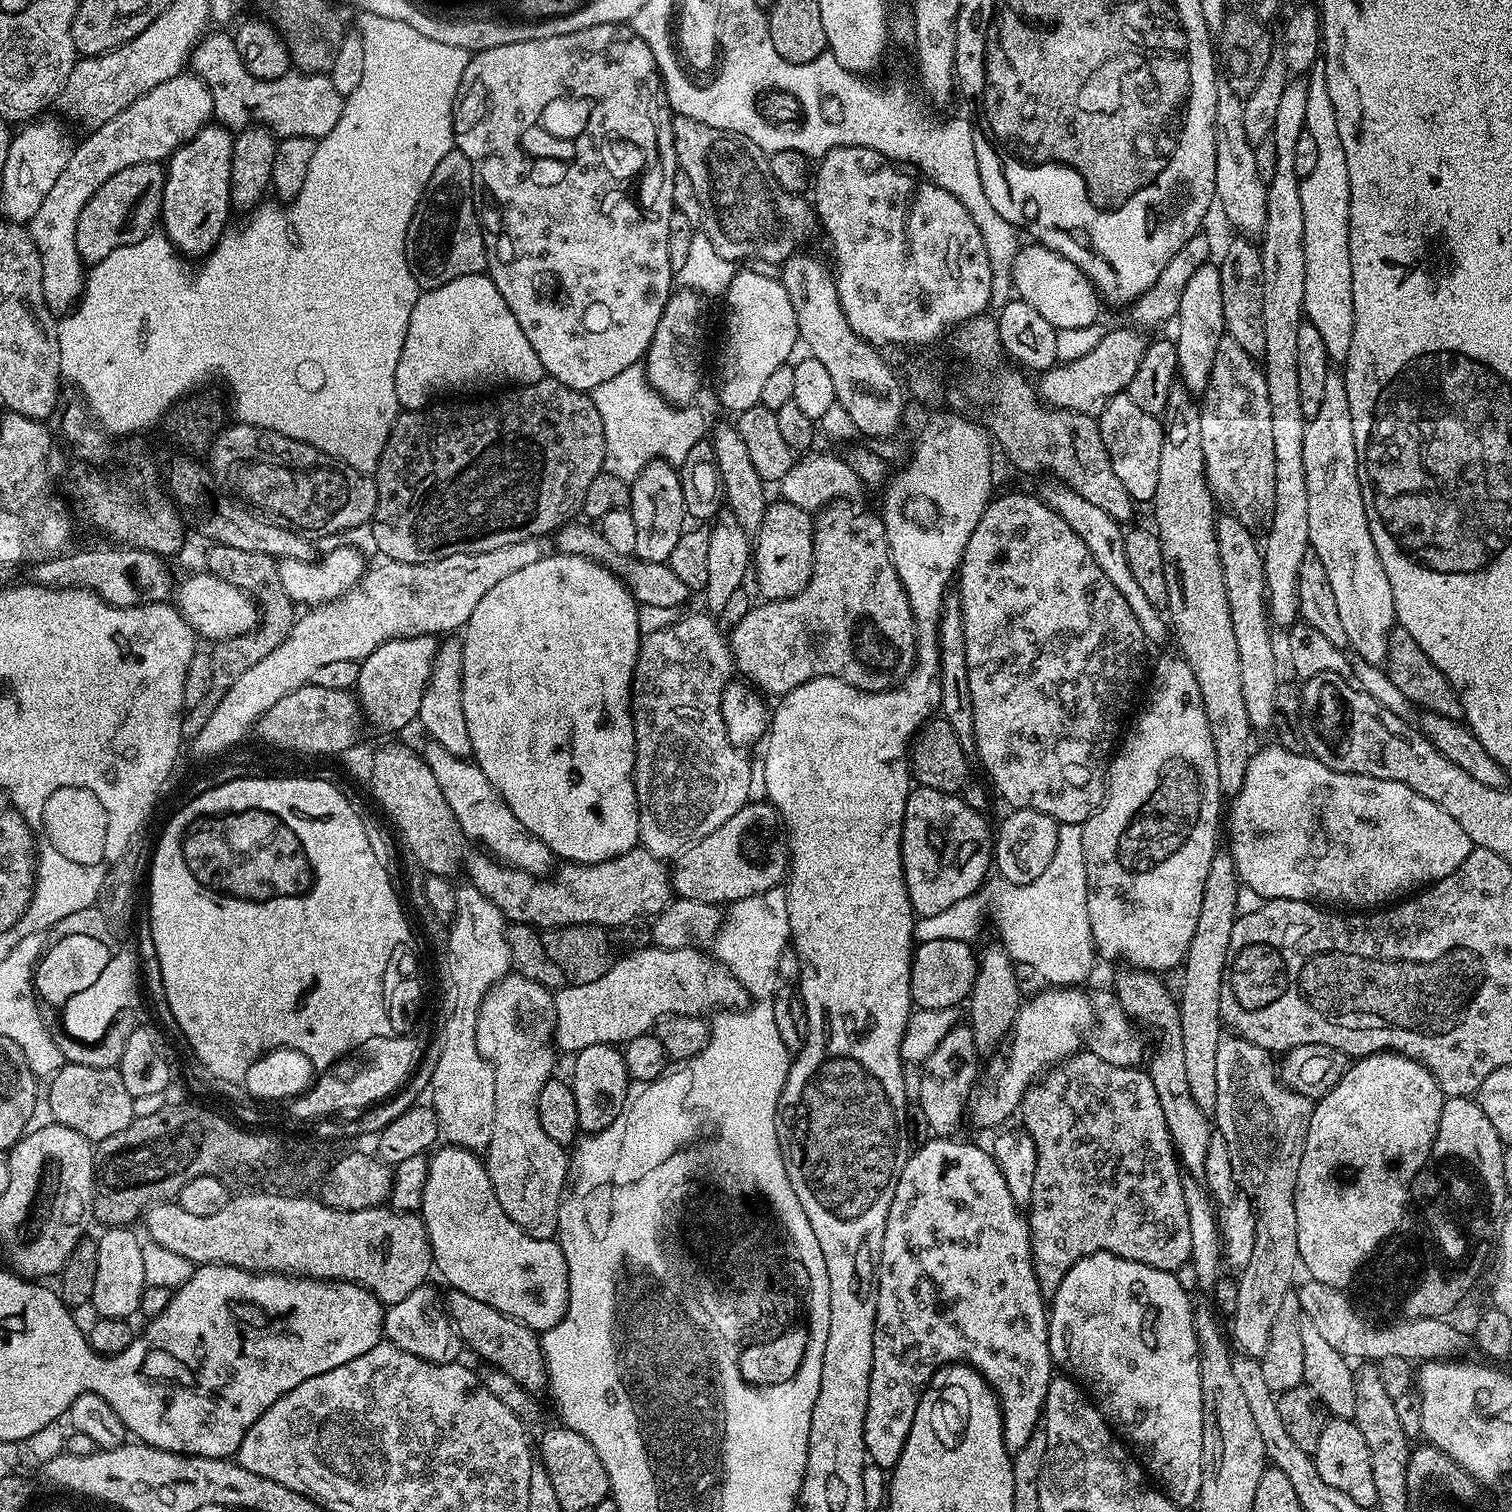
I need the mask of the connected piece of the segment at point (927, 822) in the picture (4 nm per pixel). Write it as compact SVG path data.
M921 787L909 792L900 857L904 859L904 881L917 917L942 914L946 906L981 891L984 875L994 864L994 828L984 820L985 813L970 810L959 795L951 792Z

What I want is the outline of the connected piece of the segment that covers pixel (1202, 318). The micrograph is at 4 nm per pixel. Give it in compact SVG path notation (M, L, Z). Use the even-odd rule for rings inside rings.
M1215 263L1204 264L1190 274L1190 282L1186 282L1186 290L1182 290L1182 302L1175 319L1174 343L1179 383L1185 384L1193 394L1203 394L1208 390L1208 377L1212 375L1218 346L1226 338L1222 314L1222 278Z

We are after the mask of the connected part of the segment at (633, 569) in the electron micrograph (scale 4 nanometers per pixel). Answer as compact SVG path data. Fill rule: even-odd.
M565 522L556 529L554 533L554 548L557 553L566 556L581 556L587 560L594 560L598 564L604 565L605 568L611 568L617 576L623 580L629 592L635 597L637 605L648 606L664 606L679 609L680 604L684 604L690 597L690 589L686 586L686 582L678 579L678 574L674 574L674 570L670 570L667 562L659 560L649 560L641 558L636 560L635 555L619 556L614 554L614 550L610 550L610 546L606 543L606 538L602 538L602 534L591 523L572 524L573 522Z

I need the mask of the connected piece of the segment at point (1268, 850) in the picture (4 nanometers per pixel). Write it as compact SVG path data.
M1288 746L1279 747L1264 748L1261 752L1253 751L1249 755L1244 782L1231 797L1231 800L1233 799L1232 809L1229 812L1227 809L1226 812L1226 832L1228 828L1226 848L1234 858L1234 866L1240 876L1240 883L1243 887L1263 896L1265 900L1311 900L1324 906L1345 904L1348 907L1345 909L1348 910L1376 910L1387 905L1389 901L1396 902L1407 897L1413 889L1423 889L1429 884L1435 884L1436 881L1454 874L1454 870L1458 870L1458 866L1462 866L1464 859L1472 853L1474 845L1470 842L1470 838L1466 838L1462 826L1458 826L1458 822L1454 822L1454 818L1450 818L1446 810L1430 802L1430 798L1422 798L1422 794L1410 790L1410 786L1373 776L1359 776L1353 772L1331 772L1313 756L1301 754Z

